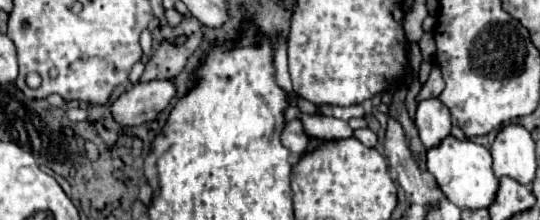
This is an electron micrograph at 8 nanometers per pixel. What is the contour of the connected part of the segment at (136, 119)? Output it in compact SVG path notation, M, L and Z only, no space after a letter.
M169 80L137 82L133 88L123 92L109 108L113 120L123 126L139 126L153 120L161 110L167 108L175 96L175 86Z

